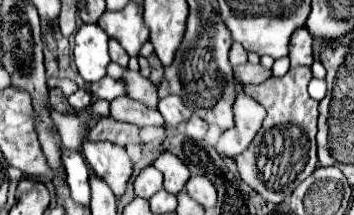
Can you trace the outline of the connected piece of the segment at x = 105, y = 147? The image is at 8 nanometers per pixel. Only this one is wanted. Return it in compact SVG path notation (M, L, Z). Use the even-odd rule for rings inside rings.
M85 141L83 157L87 165L93 169L93 173L111 187L115 197L121 197L125 193L127 183L133 175L133 167L123 147L113 145L109 141L99 141L99 143Z

